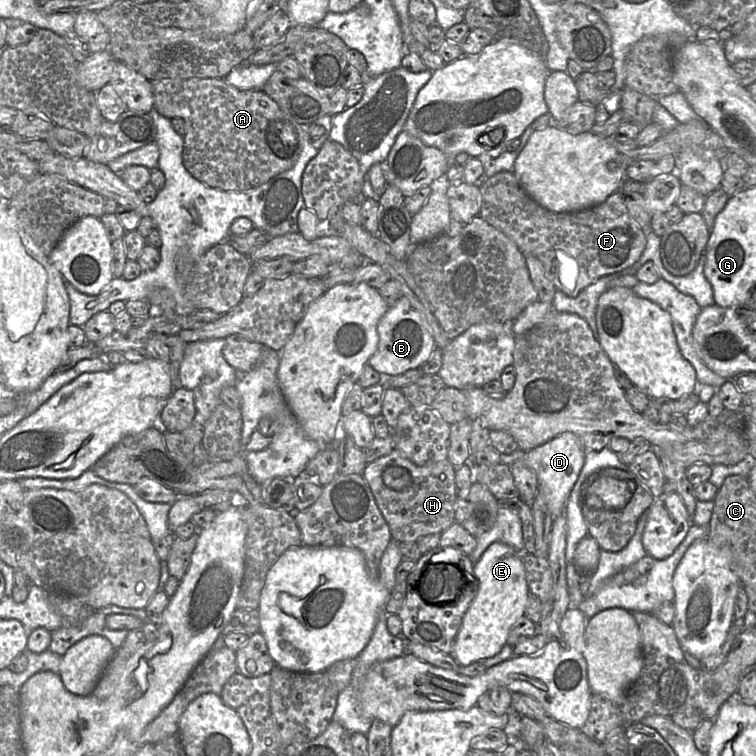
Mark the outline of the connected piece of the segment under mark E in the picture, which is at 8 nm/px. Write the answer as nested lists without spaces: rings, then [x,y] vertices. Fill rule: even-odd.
[[[494,542],[474,565],[478,590],[463,616],[452,656],[460,666],[467,666],[498,654],[506,644],[510,630],[525,615],[529,588],[522,554],[513,547]]]

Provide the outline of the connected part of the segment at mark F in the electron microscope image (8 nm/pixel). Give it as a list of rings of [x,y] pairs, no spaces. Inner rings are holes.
[[[501,171],[485,179],[480,184],[480,193],[479,215],[512,239],[523,254],[538,258],[556,289],[570,297],[576,297],[603,276],[630,268],[640,259],[646,248],[646,234],[629,213],[621,190],[614,192],[597,206],[571,213],[555,213],[540,206],[520,186],[513,171]]]

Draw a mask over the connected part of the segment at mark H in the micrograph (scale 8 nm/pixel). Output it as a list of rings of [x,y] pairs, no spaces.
[[[398,449],[368,463],[363,476],[376,503],[387,521],[392,539],[401,542],[416,542],[421,537],[442,533],[455,522],[457,489],[456,468],[444,459],[429,465],[416,465]]]

